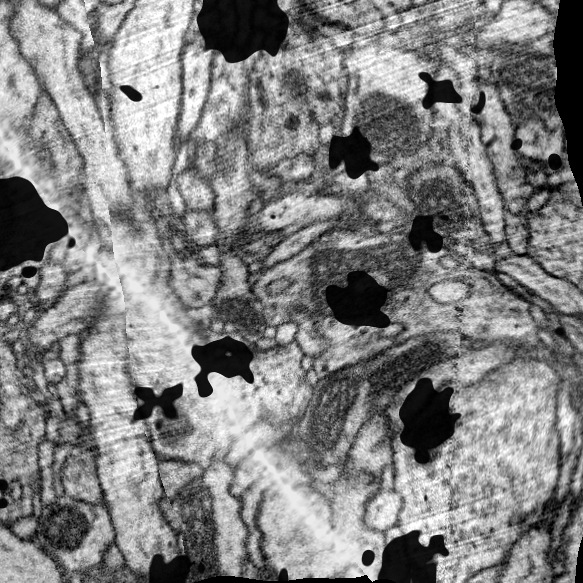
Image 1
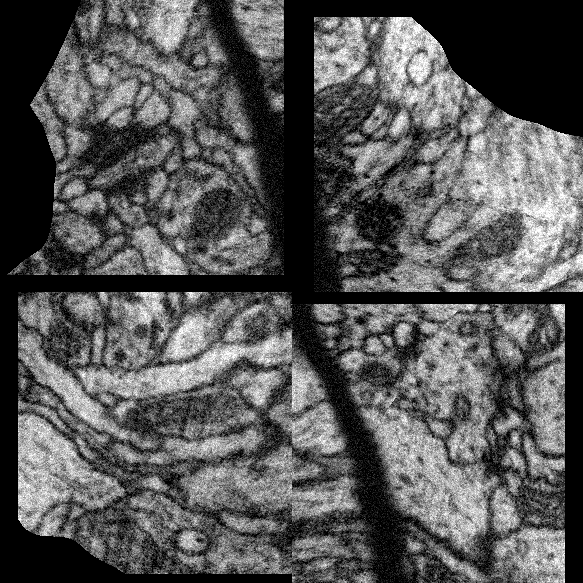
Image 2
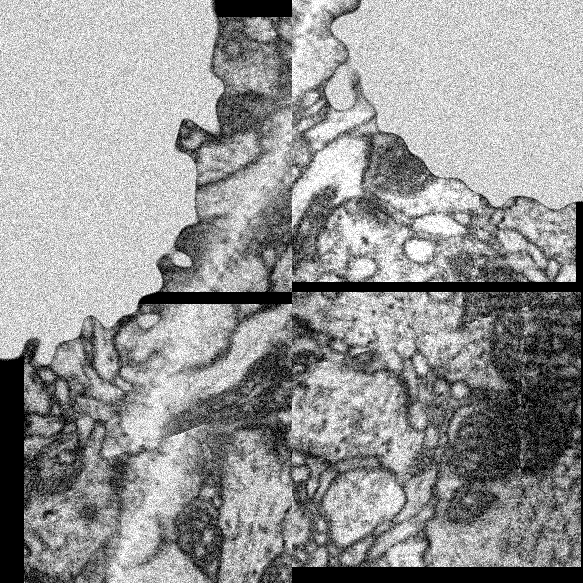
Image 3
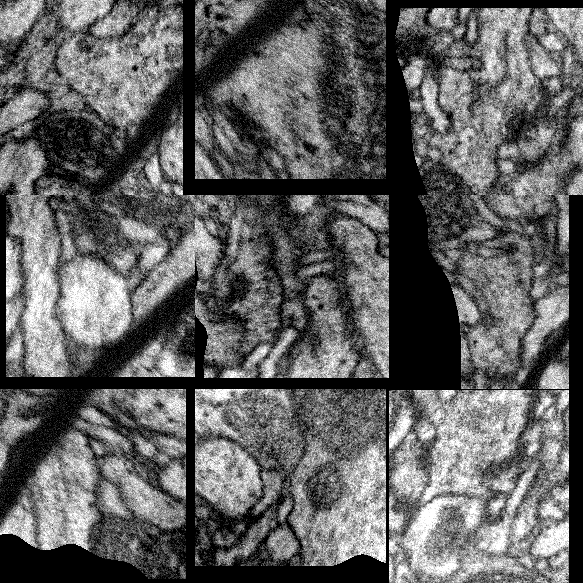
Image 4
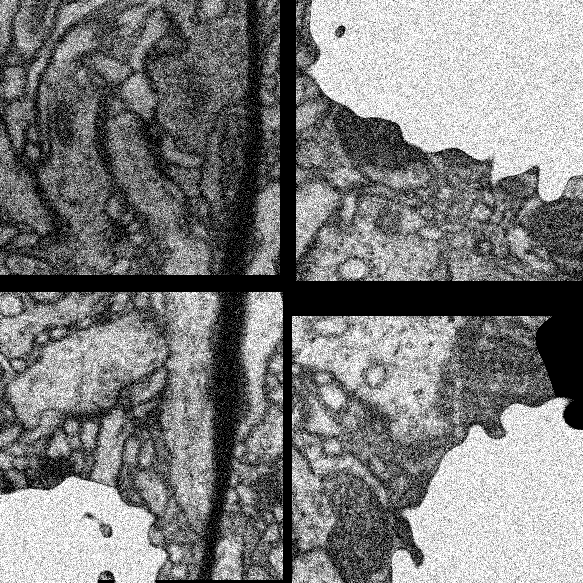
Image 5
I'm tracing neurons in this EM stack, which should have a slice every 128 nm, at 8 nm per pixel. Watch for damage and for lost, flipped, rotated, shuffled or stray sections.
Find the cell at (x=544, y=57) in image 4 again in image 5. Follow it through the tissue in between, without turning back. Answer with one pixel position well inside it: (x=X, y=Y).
(x=122, y=249)

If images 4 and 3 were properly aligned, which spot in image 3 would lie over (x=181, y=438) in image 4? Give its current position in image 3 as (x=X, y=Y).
(x=349, y=450)

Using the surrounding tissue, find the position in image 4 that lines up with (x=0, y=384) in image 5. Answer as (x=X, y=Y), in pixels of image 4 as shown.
(x=437, y=195)

